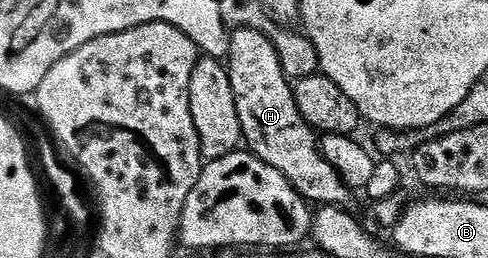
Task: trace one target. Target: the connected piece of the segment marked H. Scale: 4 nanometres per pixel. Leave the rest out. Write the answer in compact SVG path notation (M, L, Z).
M236 28L229 37L227 66L244 146L287 177L288 183L310 204L348 208L352 188L346 186L339 173L323 157L318 132L309 127L303 113L299 113L299 105L295 105L293 96L293 83L285 78L275 45L255 29Z

